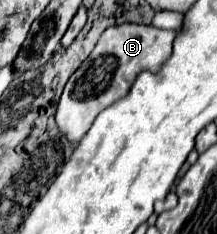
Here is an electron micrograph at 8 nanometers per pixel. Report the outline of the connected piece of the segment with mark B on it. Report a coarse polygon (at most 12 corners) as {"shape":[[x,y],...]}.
{"shape":[[108,27],[68,79],[56,125],[74,147],[138,73],[158,71],[176,29]]}

